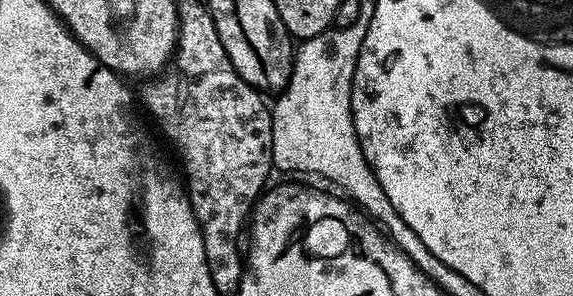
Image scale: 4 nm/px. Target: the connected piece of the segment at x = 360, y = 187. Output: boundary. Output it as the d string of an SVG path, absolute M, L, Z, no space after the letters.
M362 18L346 28L330 27L328 32L321 32L315 38L312 45L314 56L309 56L308 47L301 46L296 49L293 57L293 73L289 84L276 97L277 105L272 105L273 114L273 167L278 173L291 170L291 166L303 166L309 164L311 171L322 181L330 180L342 188L340 191L358 209L363 210L364 215L372 218L387 233L388 239L395 236L414 236L415 230L403 222L399 210L391 206L391 198L383 194L383 186L379 186L379 178L375 178L373 168L367 162L367 158L361 149L361 142L355 134L353 115L351 114L351 90L353 89L353 75L357 59L363 46L363 38L369 29L368 19Z

